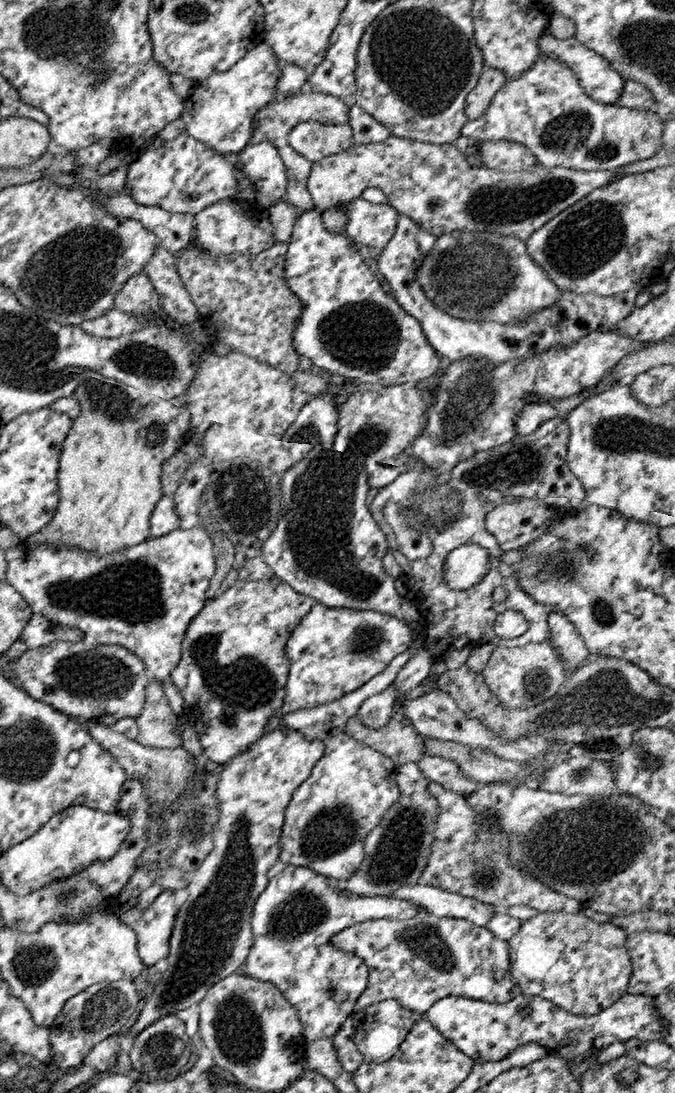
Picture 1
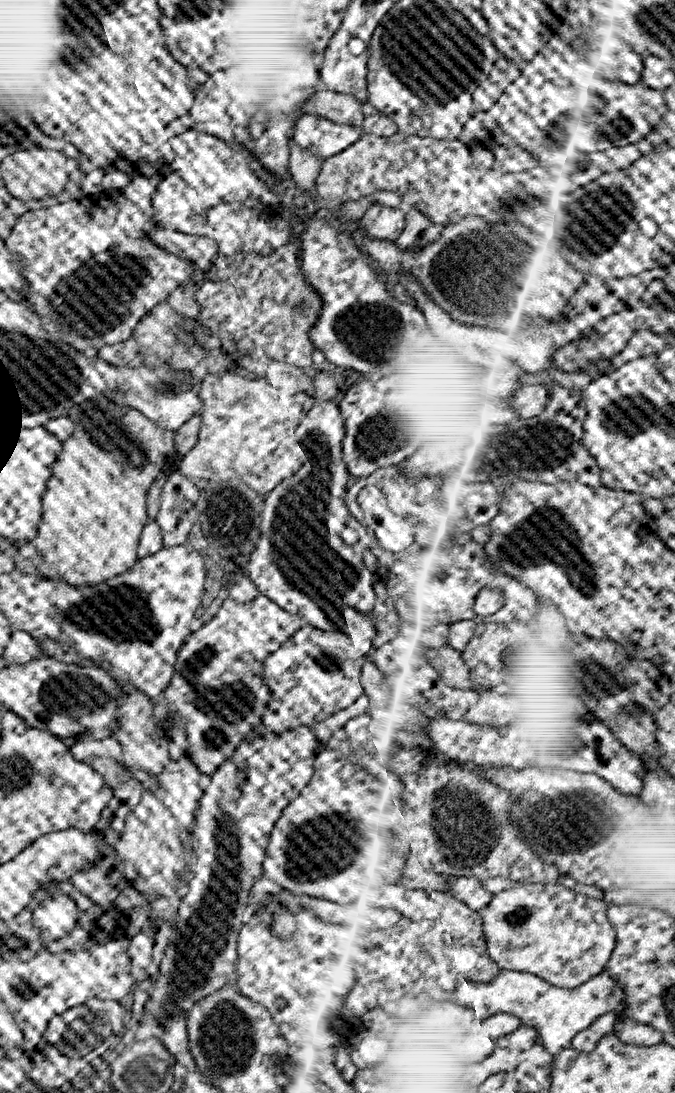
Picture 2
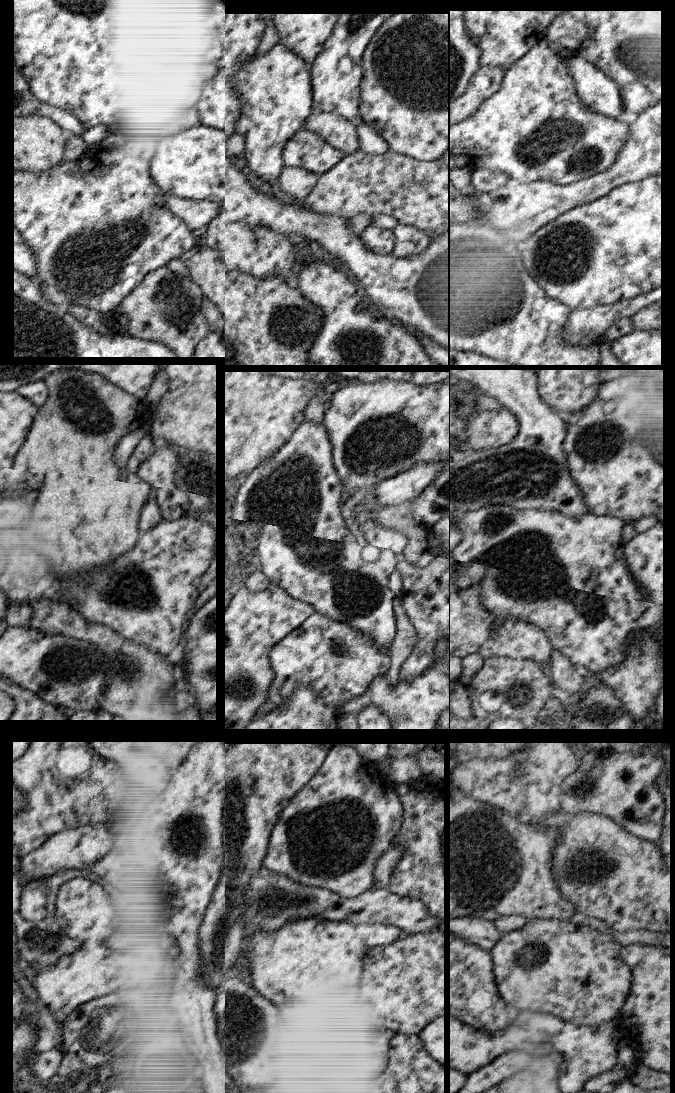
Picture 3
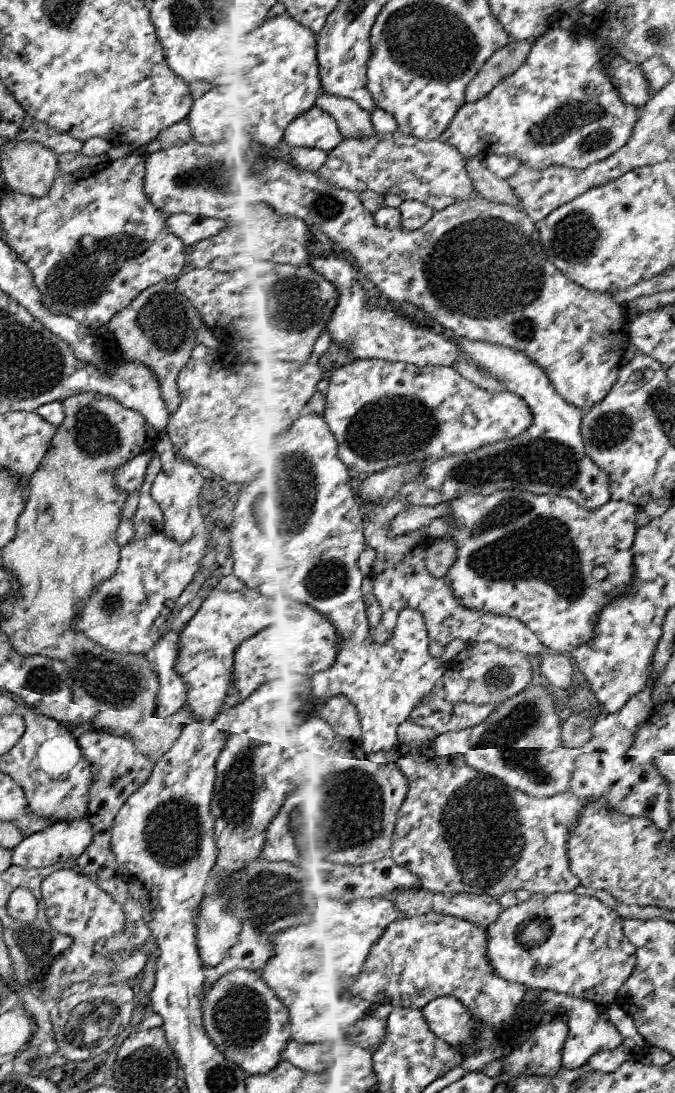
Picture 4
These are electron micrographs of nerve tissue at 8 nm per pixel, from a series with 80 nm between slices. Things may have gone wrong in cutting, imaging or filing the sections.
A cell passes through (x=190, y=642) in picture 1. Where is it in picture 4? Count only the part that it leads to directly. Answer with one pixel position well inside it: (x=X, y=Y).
(x=206, y=644)

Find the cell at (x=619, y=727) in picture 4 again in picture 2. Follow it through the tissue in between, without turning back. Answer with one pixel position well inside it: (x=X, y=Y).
(x=592, y=748)

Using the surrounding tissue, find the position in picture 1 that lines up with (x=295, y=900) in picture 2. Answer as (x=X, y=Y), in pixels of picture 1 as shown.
(x=309, y=881)

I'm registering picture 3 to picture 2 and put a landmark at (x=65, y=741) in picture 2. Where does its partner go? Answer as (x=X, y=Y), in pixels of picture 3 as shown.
(x=69, y=711)

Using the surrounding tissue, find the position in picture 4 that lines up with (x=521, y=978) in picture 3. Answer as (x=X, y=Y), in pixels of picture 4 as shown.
(x=524, y=954)

